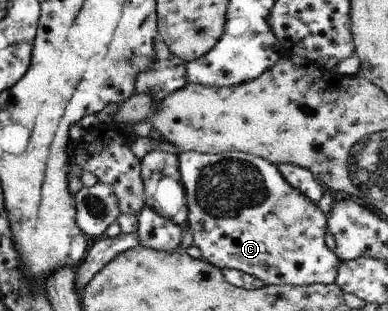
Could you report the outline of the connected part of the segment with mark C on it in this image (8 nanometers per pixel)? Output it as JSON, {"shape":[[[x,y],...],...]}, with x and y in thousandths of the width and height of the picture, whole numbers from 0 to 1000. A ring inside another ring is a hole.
{"shape":[[[472,489],[461,505],[461,550],[487,666],[485,730],[523,836],[559,862],[608,865],[670,897],[683,916],[794,920],[863,913],[876,833],[838,781],[843,698],[789,627],[740,588],[737,569],[696,514],[631,489],[526,495]]]}

